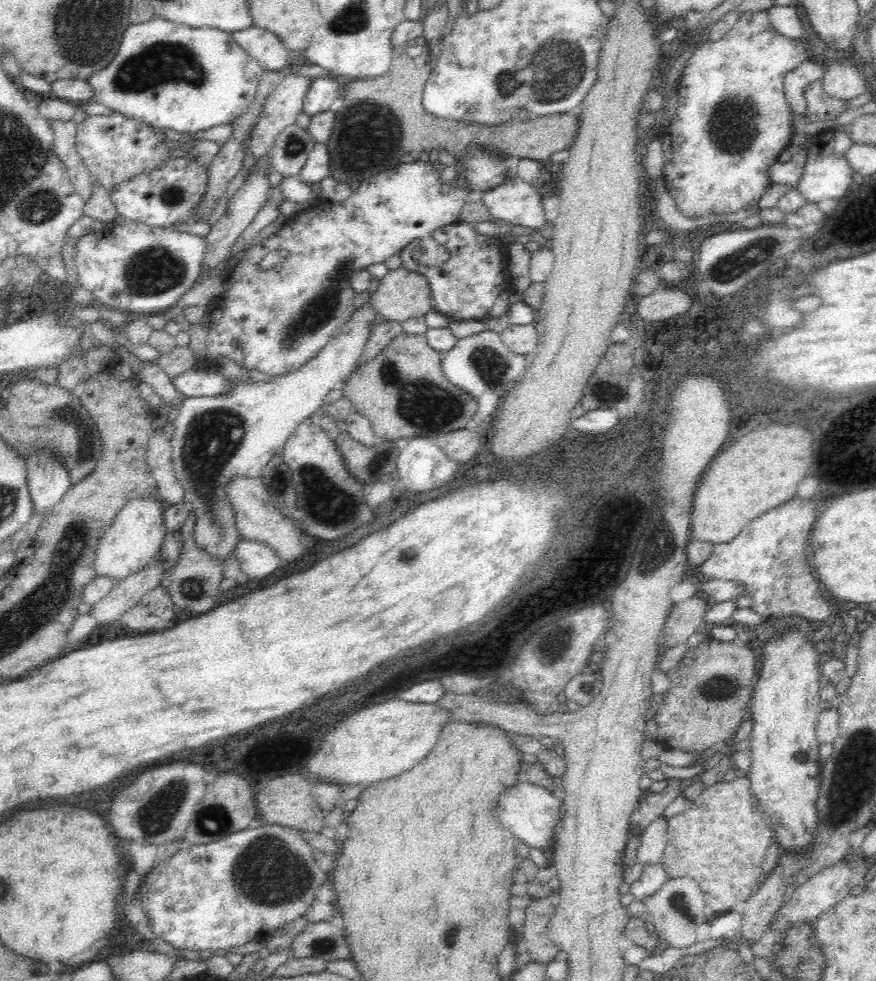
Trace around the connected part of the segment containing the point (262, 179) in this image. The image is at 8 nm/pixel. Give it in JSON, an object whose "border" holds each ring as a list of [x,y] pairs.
{"border":[[[268,150],[268,154],[254,158],[254,162],[255,165],[250,169],[255,168],[253,175],[250,175],[248,178],[246,175],[245,181],[234,193],[234,196],[228,200],[229,203],[228,208],[226,208],[226,213],[221,217],[218,223],[212,226],[212,230],[210,230],[210,233],[205,237],[206,252],[204,252],[203,255],[204,272],[202,272],[201,279],[219,271],[222,263],[229,258],[230,250],[233,248],[236,240],[238,240],[238,236],[255,220],[259,210],[267,204],[267,194],[270,192],[270,188],[272,188],[272,185],[268,182],[268,177],[266,177],[266,169],[271,167],[271,151]]]}

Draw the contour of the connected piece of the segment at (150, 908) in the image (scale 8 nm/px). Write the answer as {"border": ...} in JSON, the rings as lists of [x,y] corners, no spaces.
{"border":[[[282,825],[245,828],[217,842],[192,845],[188,850],[171,855],[142,894],[141,906],[148,916],[149,927],[164,946],[173,950],[226,952],[233,946],[264,939],[294,918],[305,916],[315,899],[316,888],[330,875],[318,866],[313,853],[314,849],[305,840]]]}

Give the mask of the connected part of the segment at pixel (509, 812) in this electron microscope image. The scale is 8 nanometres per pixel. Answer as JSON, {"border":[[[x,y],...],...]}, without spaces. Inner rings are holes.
{"border":[[[516,782],[514,786],[506,788],[498,798],[498,814],[502,820],[502,826],[506,826],[509,832],[516,836],[516,842],[523,841],[530,848],[544,850],[550,840],[555,837],[556,820],[562,809],[562,803],[552,792],[534,783]]]}

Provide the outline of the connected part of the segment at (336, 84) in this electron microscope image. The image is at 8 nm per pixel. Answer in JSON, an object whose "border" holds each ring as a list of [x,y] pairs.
{"border":[[[337,77],[313,79],[303,100],[303,112],[311,117],[336,106],[342,97],[342,87],[343,80]]]}

